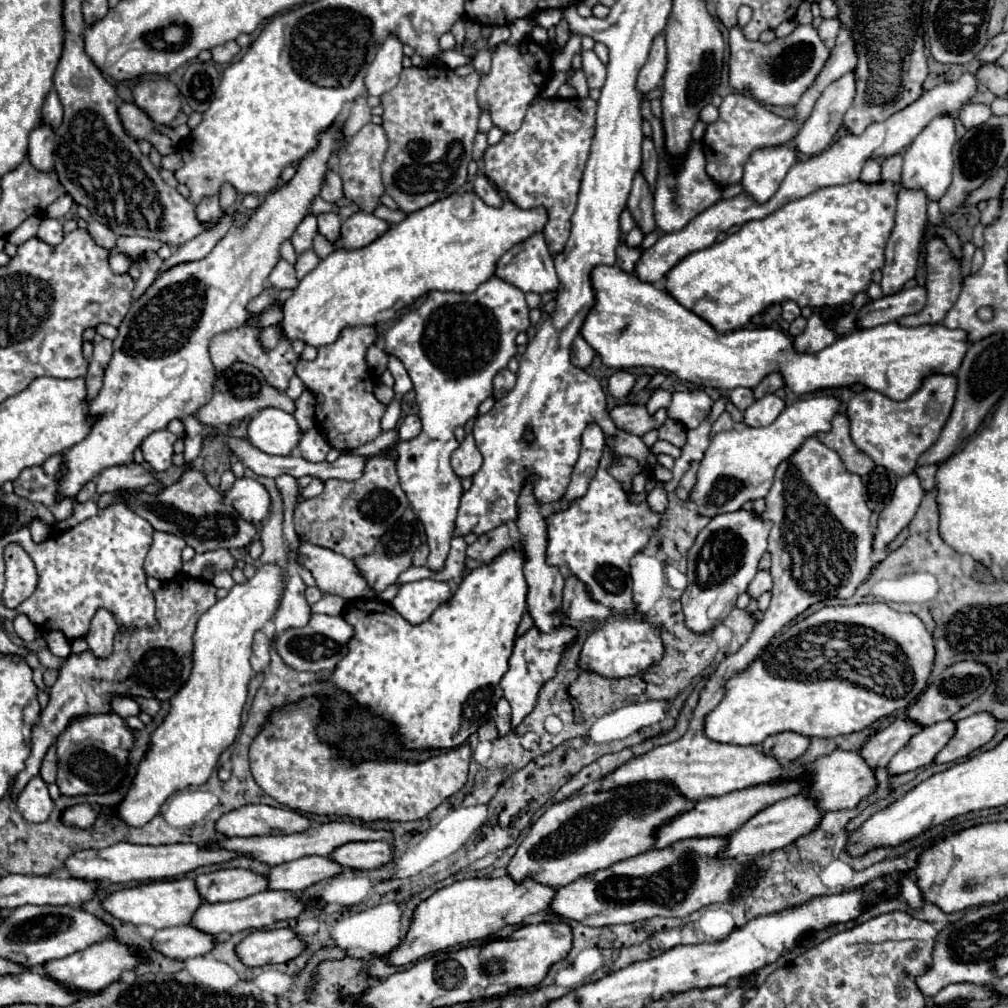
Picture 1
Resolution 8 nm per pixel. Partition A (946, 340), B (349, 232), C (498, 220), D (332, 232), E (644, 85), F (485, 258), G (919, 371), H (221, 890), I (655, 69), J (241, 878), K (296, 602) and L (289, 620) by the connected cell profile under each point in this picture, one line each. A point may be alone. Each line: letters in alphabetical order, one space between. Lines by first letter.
A G
B
C F
D
E I
H J
K L

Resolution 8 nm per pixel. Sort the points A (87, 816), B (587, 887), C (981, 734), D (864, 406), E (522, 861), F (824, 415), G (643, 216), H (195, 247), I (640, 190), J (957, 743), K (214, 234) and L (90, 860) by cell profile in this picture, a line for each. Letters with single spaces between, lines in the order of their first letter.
A
B
C J
D
E
F
G I
H K
L

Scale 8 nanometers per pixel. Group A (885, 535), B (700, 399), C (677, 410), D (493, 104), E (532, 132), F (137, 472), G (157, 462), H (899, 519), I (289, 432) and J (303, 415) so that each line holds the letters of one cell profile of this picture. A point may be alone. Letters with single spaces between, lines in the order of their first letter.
A H
B C
D
E
F
G
I
J

